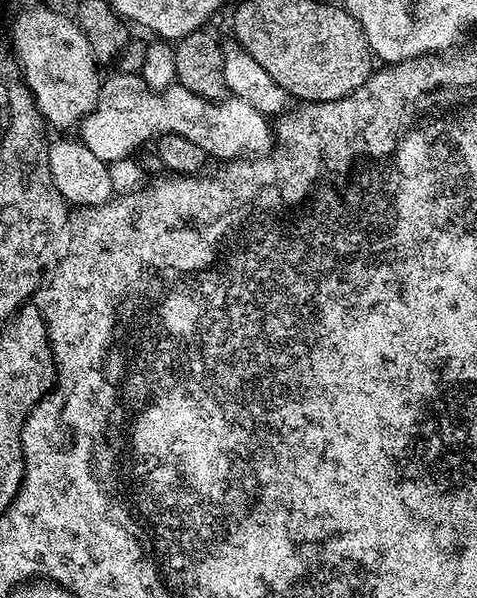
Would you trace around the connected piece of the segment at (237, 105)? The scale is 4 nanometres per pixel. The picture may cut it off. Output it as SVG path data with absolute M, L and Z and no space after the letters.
M115 71L113 73L114 76L106 76L102 82L102 89L100 90L100 94L98 95L98 107L94 109L93 112L89 112L89 114L83 118L82 123L80 125L80 140L84 144L84 146L88 147L89 150L92 150L93 154L96 154L97 158L100 158L104 161L104 163L110 165L117 160L124 159L126 157L133 157L135 155L137 148L141 146L141 144L146 144L153 141L155 138L164 136L164 135L182 135L184 138L189 140L189 142L196 143L197 146L200 146L201 150L206 152L207 157L213 158L214 156L218 160L222 160L221 162L237 162L243 158L257 158L260 156L267 155L275 147L276 137L274 135L274 130L271 124L271 121L267 119L267 117L262 116L260 114L260 110L256 110L256 106L251 106L249 102L244 102L243 100L236 100L233 98L223 98L220 100L206 100L200 94L196 94L192 90L188 90L183 84L173 83L170 87L166 88L162 92L155 92L154 89L149 88L146 85L146 82L141 74L136 72L119 72Z

